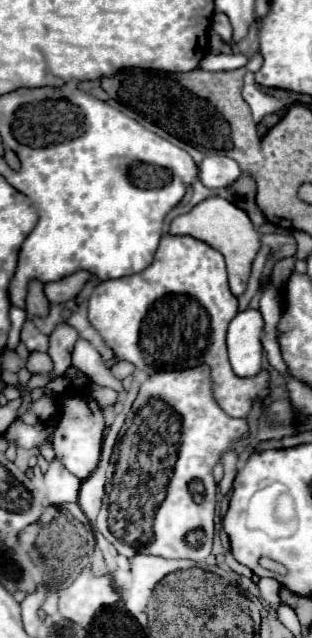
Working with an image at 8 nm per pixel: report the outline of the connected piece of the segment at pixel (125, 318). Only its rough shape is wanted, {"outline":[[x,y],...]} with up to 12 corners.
{"outline":[[163,233],[141,273],[99,283],[89,321],[147,371],[199,365],[231,417],[269,395],[237,377],[223,255]]}

